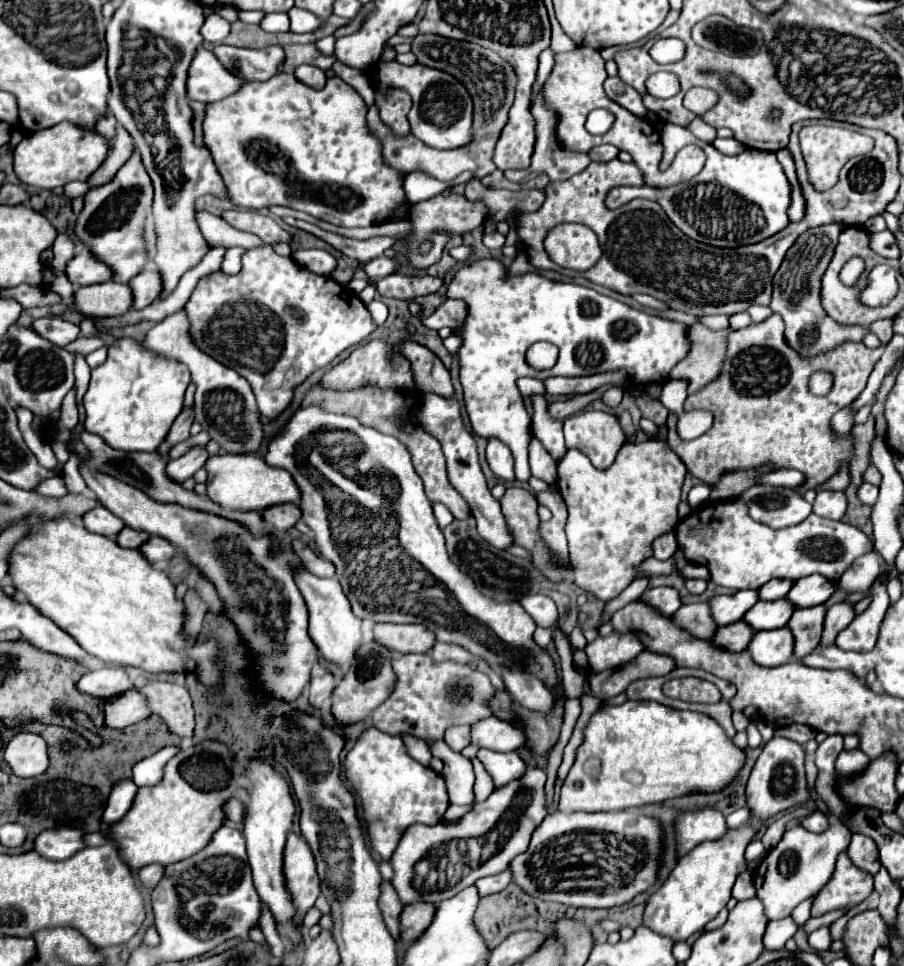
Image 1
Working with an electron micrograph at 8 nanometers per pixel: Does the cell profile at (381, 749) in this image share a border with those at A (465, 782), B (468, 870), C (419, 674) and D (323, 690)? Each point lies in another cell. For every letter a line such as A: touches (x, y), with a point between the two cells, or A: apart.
A: touches (445, 788)
B: touches (407, 828)
C: touches (387, 733)
D: apart

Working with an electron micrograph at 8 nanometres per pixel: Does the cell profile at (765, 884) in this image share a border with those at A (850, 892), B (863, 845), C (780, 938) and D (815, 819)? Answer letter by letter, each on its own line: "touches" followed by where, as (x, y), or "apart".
A: touches (833, 871)
B: touches (849, 842)
C: touches (779, 919)
D: touches (814, 831)

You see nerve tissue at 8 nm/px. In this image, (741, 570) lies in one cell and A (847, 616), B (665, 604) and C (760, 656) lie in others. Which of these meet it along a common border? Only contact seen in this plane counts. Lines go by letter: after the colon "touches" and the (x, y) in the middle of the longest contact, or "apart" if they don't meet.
A: apart
B: apart
C: apart

